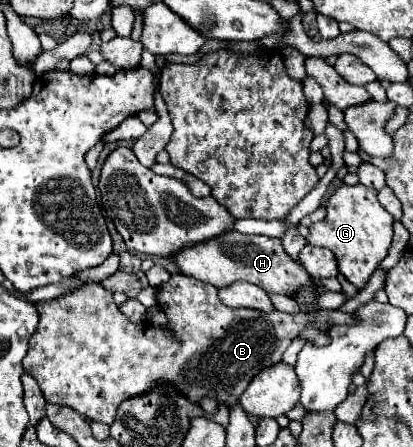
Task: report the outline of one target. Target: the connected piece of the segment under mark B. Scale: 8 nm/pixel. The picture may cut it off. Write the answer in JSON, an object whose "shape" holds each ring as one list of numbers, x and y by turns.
{"shape":[[173,276,171,280,167,280,165,284,161,284,161,286,157,288,157,306,165,312,165,316,167,316,167,320,169,320,169,330,173,332,175,338,171,338,171,336,167,334,167,330,155,328,155,326,151,326,151,324,147,324,147,322,145,322,145,324,133,324,133,322,129,322,127,316,123,316,123,314,119,312,119,308,115,306,113,294,107,292,101,284,89,284,85,290,81,290,81,292,77,292,77,294,71,294,71,296,67,296,67,298,53,298,53,300,47,300,47,302,39,302,39,304,37,304,37,310,39,310,39,326,37,326,37,330,33,332,31,340,29,340,29,352,27,352,27,356,23,358,23,368,25,368,25,372,29,372,29,374,39,382,39,388,41,388,45,400,51,402,51,404,71,406,73,410,77,410,77,412,89,416,91,420,111,424,113,418,115,418,117,406,119,406,127,396,137,396,139,392,147,392,147,388,153,388,157,380,165,380,165,382,175,384,179,392,185,392,191,402,199,402,203,396,209,396,209,398,213,398,213,400,221,400,221,402,225,402,227,406,231,406,231,404,237,402,237,398,243,394,243,390,249,386,249,382,253,380,255,374,259,374,263,368,267,368,267,366,271,366,271,364,275,364,275,362,279,362,279,360,283,358,285,348,291,344,291,340,293,340,303,328,315,324,315,328,327,330,327,328,331,328,333,324,343,324,343,322,353,320,351,314,343,314,343,312,339,312,339,310,319,310,319,312,315,312,315,314,305,314,305,312,303,312,303,314,285,314,285,312,279,312,279,310,277,310,277,312,271,312,271,314,267,314,267,312,263,314,263,312,259,312,259,310,249,310,249,308,229,308,229,306,225,306,225,304,219,300,219,296,217,296,219,290,217,290,213,284,203,284,203,282,197,282,197,280,193,280,193,282,189,282,189,280,183,282,183,280,179,280,179,278,185,278,185,276]]}

